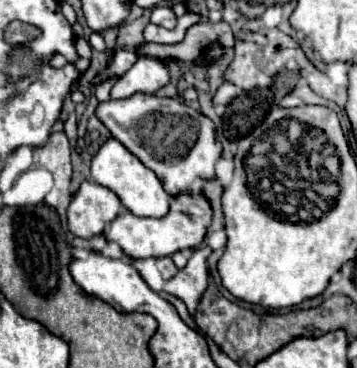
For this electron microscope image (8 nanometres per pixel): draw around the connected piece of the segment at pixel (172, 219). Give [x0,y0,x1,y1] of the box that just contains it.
[106,192,212,260]

